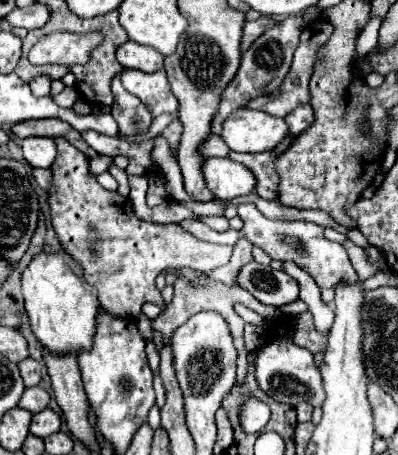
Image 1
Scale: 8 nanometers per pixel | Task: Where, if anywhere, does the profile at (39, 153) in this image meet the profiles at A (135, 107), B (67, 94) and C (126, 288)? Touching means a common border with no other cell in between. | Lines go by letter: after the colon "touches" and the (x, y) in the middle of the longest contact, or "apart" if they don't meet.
A: apart
B: apart
C: touches (55, 154)

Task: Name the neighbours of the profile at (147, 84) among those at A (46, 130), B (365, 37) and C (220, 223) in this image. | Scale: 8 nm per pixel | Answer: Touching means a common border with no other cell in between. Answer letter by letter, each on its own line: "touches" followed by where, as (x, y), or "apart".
A: apart
B: apart
C: apart

